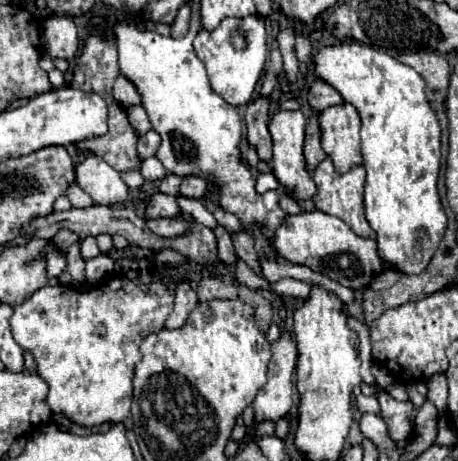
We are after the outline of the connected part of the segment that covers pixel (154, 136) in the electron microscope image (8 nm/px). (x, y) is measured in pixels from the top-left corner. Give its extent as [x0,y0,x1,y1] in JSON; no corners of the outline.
[136,131,160,161]

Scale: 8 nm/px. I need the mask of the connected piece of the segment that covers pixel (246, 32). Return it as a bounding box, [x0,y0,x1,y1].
[194,15,266,107]

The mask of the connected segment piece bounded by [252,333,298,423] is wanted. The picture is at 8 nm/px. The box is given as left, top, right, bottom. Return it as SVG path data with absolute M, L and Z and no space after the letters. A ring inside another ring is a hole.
M288 333L272 343L272 359L268 365L268 383L254 397L254 419L278 421L292 407L292 373L296 369L296 343Z

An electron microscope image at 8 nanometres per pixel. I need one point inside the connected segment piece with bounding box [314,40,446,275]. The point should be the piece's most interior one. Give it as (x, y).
(400, 134)

